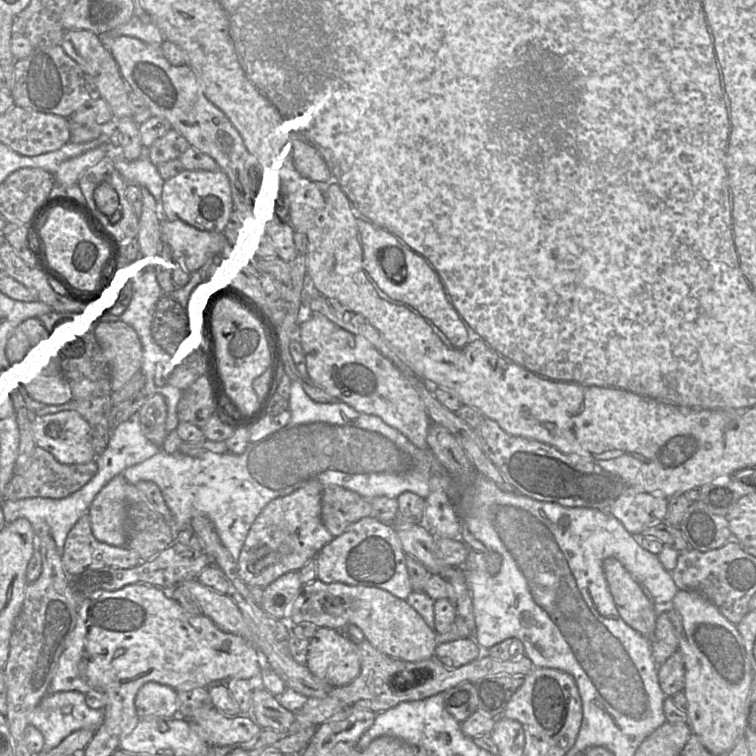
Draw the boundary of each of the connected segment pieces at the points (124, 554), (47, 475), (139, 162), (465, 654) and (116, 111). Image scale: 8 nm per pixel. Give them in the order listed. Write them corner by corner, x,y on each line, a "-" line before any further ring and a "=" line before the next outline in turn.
87,514
68,533
61,558
68,574
75,574
91,565
132,568
144,561
126,546
117,547
99,541
92,533
=
36,445
25,471
13,475
4,490
2,499
18,500
30,497
64,498
86,485
96,472
97,463
95,460
80,464
61,463
50,452
=
141,157
134,161
124,158
113,161
115,169
131,184
140,188
146,188
156,202
156,214
161,222
168,221
162,204
162,193
165,181
161,178
158,167
150,162
147,157
=
314,580
303,585
293,601
288,615
295,624
310,622
320,627
340,628
354,624
360,628
377,650
391,657
418,662
434,658
447,669
470,664
483,655
484,650
472,639
459,639
437,645
437,633
405,600
374,586
355,586
344,583
325,583
=
70,30
65,32
60,45
65,53
77,62
90,77
100,94
100,98
109,105
113,117
115,119
132,118
133,113
129,104
131,90
123,79
105,40
88,30

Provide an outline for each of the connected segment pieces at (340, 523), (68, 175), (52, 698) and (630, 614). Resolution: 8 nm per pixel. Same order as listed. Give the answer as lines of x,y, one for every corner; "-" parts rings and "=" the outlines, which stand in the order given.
326,487
321,500
321,518
333,536
339,536
353,523
370,517
393,524
398,514
396,498
367,498
344,487
=
107,143
84,154
64,161
57,168
55,182
64,186
75,186
81,175
101,160
108,158
=
78,691
48,692
29,716
29,725
37,728
44,738
44,751
62,742
76,730
89,729
95,731
103,722
103,709
90,708
86,703
86,695
=
605,559
603,571
620,617
632,629
650,639
658,617
652,601
616,559

